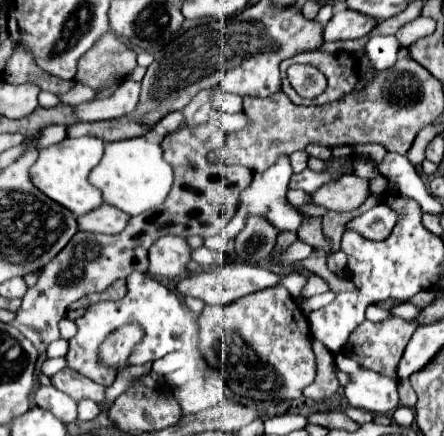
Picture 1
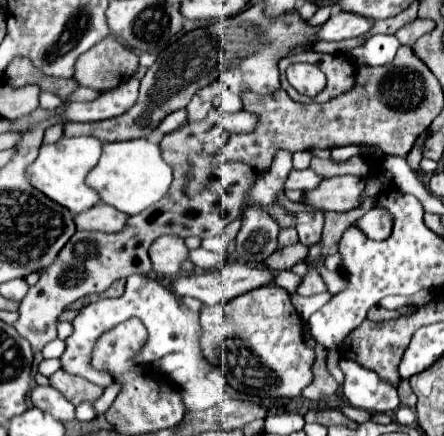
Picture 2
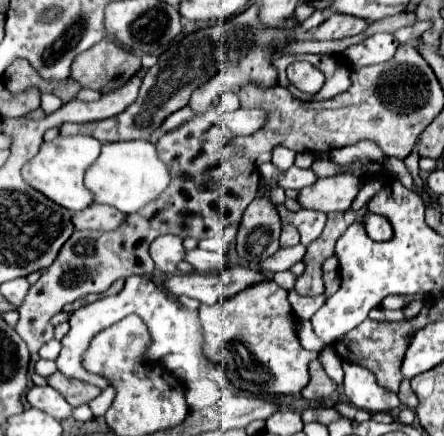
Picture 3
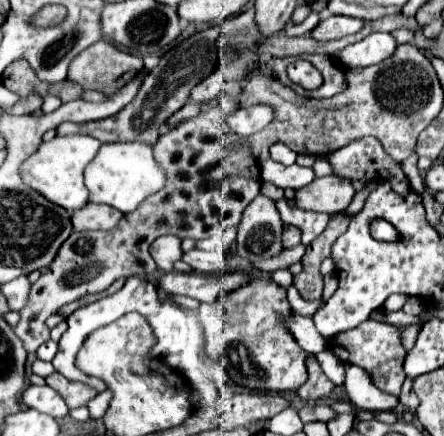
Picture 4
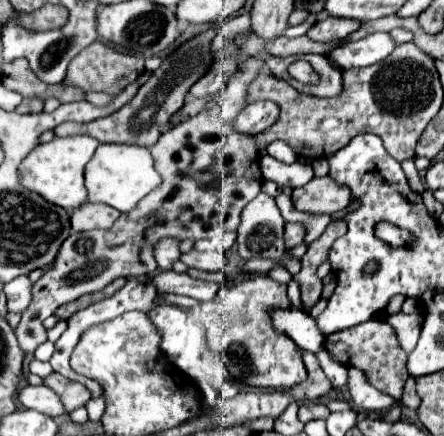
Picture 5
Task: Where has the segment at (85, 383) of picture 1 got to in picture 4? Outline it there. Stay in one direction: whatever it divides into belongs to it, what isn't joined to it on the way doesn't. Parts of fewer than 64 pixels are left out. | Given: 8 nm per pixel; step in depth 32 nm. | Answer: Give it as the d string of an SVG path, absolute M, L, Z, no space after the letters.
M58 372L50 374L50 376L46 378L46 384L48 384L50 388L54 388L54 390L64 398L64 402L66 402L66 406L68 406L70 410L72 410L72 408L78 408L78 406L86 406L86 402L96 396L96 392L94 392L90 386L86 386L86 384L82 384L82 382L72 382L72 380L60 376Z

